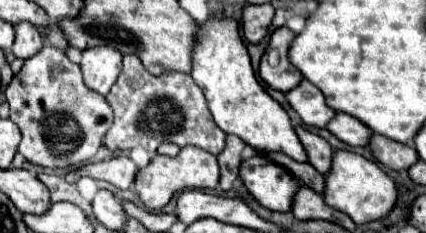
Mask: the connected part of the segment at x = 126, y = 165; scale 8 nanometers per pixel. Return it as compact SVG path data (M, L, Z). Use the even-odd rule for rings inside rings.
M120 156L120 158L102 160L102 162L96 162L96 164L86 164L80 170L68 172L66 182L74 184L80 176L90 176L94 180L110 182L120 190L128 190L128 188L132 188L136 174L138 174L138 166L130 158Z

